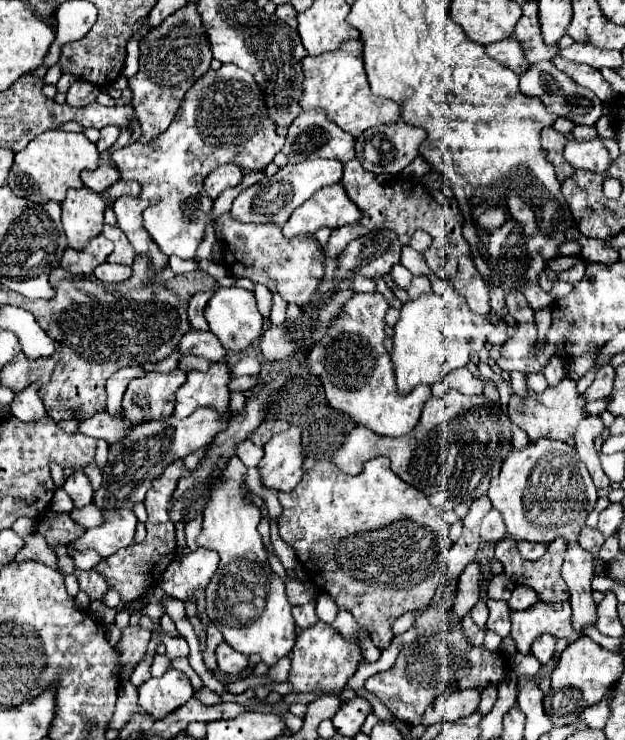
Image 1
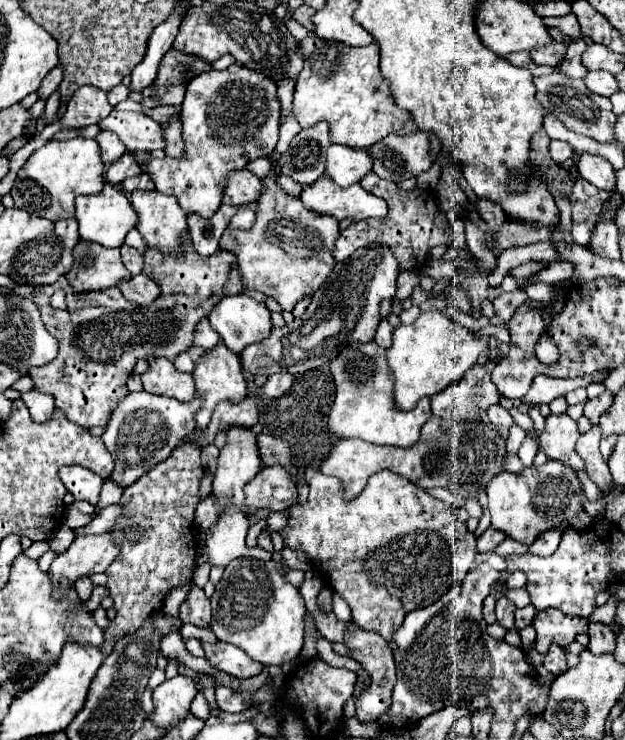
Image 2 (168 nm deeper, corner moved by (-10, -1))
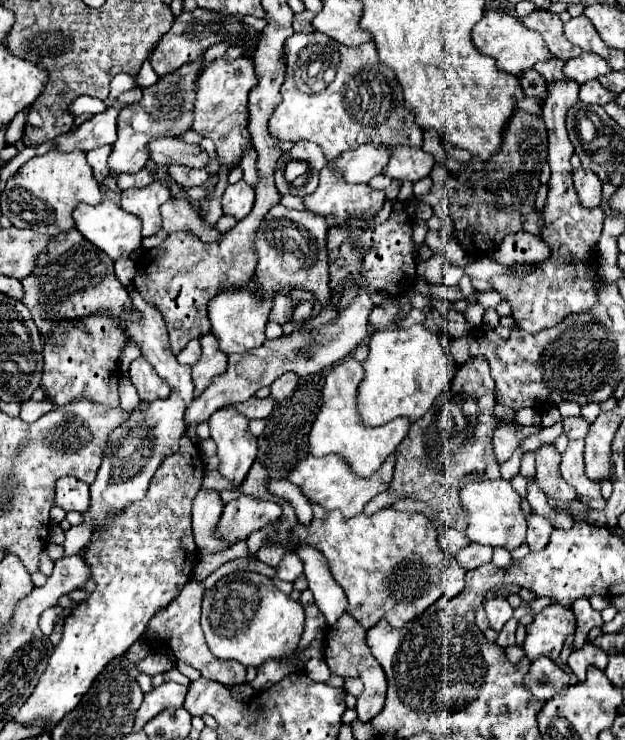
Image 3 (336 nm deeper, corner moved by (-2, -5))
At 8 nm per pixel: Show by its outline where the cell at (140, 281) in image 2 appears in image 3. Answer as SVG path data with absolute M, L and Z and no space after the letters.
M135 288L129 290L131 296L131 310L139 312L139 322L125 322L127 332L135 344L141 348L141 356L153 364L157 374L165 378L171 386L171 396L165 400L149 402L145 408L133 410L129 418L111 432L107 440L107 450L103 452L103 464L97 472L97 480L91 484L91 506L85 512L85 520L91 520L95 528L105 524L107 514L123 510L131 502L141 500L147 494L149 480L153 478L159 464L173 452L179 450L179 440L187 430L185 424L185 410L191 404L193 396L193 380L191 380L191 366L183 366L177 358L169 352L168 332L159 310L151 306Z

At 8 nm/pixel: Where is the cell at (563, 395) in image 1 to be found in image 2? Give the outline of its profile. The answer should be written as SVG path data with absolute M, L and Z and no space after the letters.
M551 414L539 438L545 454L551 460L569 464L575 472L583 470L583 460L575 454L575 442L579 438L577 422L573 422L567 414L559 414L559 416Z

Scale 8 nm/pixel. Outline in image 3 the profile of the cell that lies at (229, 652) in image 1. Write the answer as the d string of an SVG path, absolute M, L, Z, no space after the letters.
M191 580L185 584L185 588L179 592L179 596L175 600L169 602L169 606L165 610L161 610L159 614L155 614L155 618L149 622L147 626L147 634L157 636L159 642L169 644L169 648L175 652L177 660L183 660L187 664L191 664L193 668L197 668L201 672L203 678L215 680L223 686L233 686L233 684L243 684L245 682L245 666L239 662L231 662L231 660L221 660L215 658L211 654L211 650L205 644L205 636L201 624L199 624L199 616L201 616L201 605L203 599L203 588L197 580Z

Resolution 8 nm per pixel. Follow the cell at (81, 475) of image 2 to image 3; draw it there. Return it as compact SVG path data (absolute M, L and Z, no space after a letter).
M71 476L59 478L59 482L55 484L55 502L65 512L69 512L69 510L85 512L87 506L91 504L89 484L85 484L83 480L71 478Z

